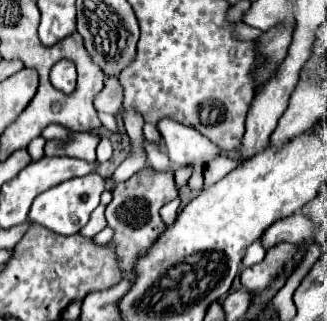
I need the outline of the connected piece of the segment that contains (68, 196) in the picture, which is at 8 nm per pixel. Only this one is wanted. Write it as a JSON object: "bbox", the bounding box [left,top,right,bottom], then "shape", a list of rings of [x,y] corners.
{"bbox":[29,172,103,236],"shape":[[[97,172],[79,176],[79,178],[71,178],[69,182],[61,182],[59,186],[53,186],[47,192],[39,194],[39,198],[35,198],[35,202],[31,206],[29,220],[49,228],[55,234],[63,234],[63,236],[77,234],[87,224],[91,212],[99,206],[101,192],[103,192],[103,178]]]}

